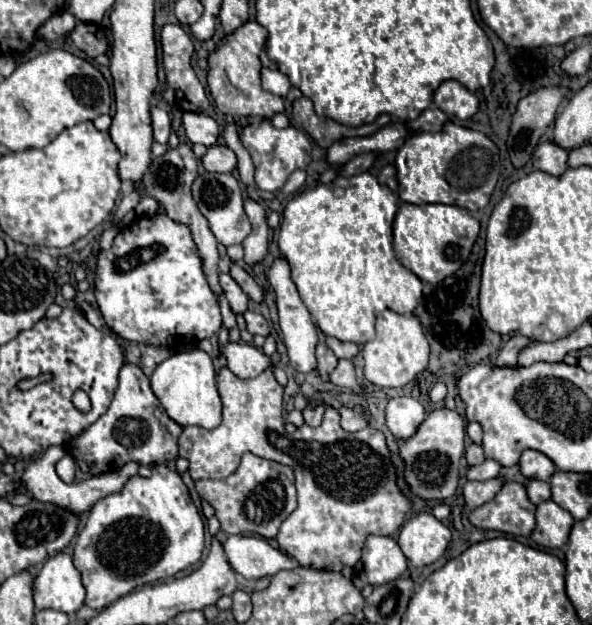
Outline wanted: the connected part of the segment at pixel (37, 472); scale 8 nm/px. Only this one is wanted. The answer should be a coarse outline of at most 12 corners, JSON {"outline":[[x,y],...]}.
{"outline":[[51,446],[21,476],[39,500],[83,516],[99,498],[121,490],[137,474],[127,462],[119,472],[65,484]]}

